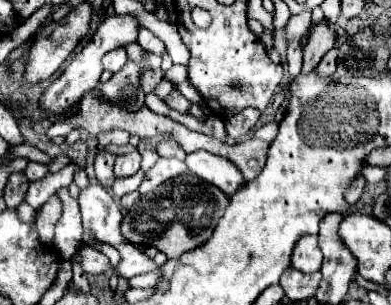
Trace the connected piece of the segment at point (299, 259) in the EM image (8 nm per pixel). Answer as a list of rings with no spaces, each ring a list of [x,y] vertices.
[[[302,235],[292,251],[292,267],[296,267],[302,273],[314,273],[320,269],[322,253],[318,247],[316,235]]]

